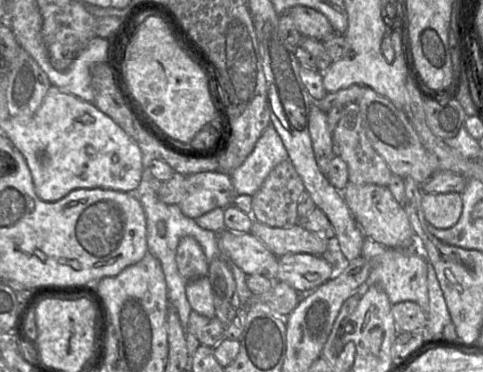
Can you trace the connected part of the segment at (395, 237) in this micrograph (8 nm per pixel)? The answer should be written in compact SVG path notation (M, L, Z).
M348 182L342 191L343 198L366 237L388 248L409 246L413 230L404 208L395 200L386 186L375 184L356 185Z

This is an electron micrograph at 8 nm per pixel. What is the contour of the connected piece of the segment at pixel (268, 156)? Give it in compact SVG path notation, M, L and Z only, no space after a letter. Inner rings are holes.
M269 125L250 155L230 174L234 192L252 197L271 170L288 159L288 153L280 136L273 125Z

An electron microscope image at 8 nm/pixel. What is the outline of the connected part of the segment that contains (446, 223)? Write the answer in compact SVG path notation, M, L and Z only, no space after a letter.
M423 193L422 208L427 223L438 229L453 227L463 212L461 193Z

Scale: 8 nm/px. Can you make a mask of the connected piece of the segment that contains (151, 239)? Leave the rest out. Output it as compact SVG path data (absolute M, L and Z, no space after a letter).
M143 169L141 182L135 194L143 207L146 217L148 251L161 263L167 286L168 301L177 310L181 325L185 330L186 335L188 319L192 309L186 297L187 281L179 273L176 264L176 250L178 243L184 236L192 236L195 238L201 246L208 264L218 256L222 256L222 252L218 245L217 233L205 230L198 226L194 219L189 218L182 213L178 205L169 205L160 201L158 194L155 193L150 186L152 178L153 175L150 169Z

